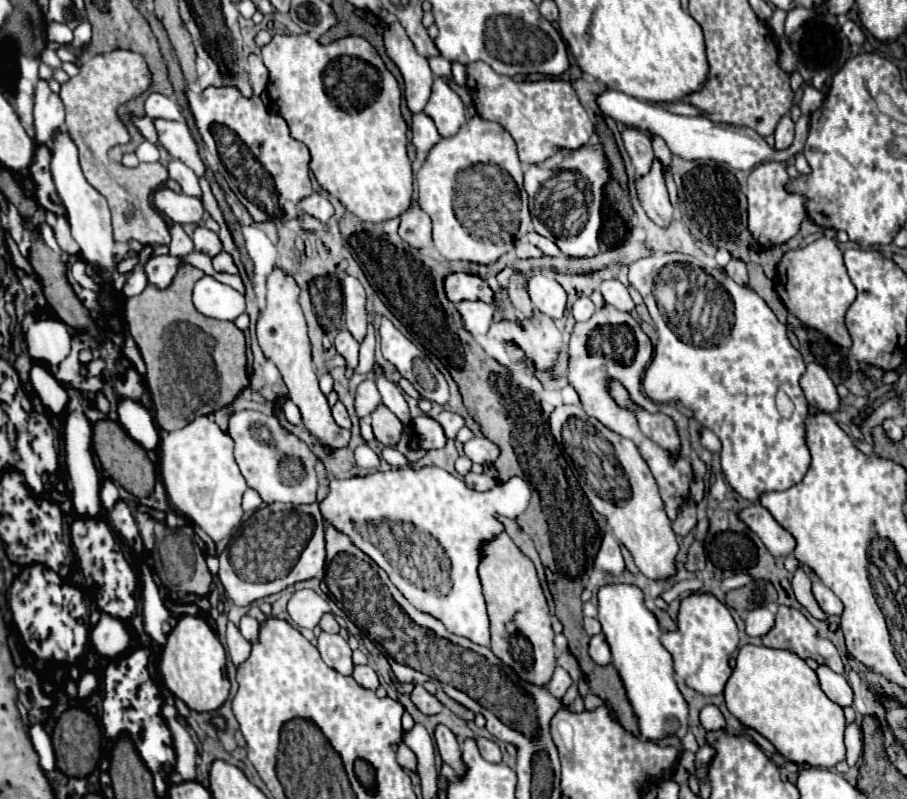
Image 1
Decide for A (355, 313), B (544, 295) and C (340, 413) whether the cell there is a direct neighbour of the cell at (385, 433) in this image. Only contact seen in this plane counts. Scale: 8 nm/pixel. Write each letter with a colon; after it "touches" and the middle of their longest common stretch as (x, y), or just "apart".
A: apart
B: apart
C: apart

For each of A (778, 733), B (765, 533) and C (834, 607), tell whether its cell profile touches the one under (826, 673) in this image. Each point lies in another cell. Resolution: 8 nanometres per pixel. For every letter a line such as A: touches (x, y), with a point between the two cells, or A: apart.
A: touches (825, 693)
B: apart
C: apart

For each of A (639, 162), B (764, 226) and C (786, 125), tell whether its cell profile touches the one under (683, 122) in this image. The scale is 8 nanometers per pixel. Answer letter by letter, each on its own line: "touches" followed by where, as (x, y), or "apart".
A: touches (640, 129)
B: touches (765, 161)
C: touches (790, 144)

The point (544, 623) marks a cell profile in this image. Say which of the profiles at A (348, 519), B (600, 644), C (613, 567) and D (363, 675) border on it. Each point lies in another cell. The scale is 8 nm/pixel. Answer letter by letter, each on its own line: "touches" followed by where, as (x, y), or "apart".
A: touches (481, 585)
B: apart
C: apart
D: apart

